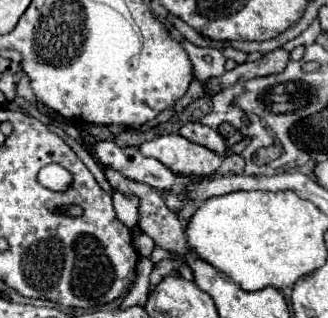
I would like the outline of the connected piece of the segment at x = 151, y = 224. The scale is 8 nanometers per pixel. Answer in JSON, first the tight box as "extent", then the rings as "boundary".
{"extent":[104,169,188,291],"boundary":[[[104,169],[104,173],[106,173],[106,179],[110,181],[110,185],[112,185],[116,191],[120,191],[120,193],[124,193],[124,195],[136,195],[136,197],[138,197],[138,201],[140,201],[140,207],[138,207],[138,213],[140,213],[138,227],[140,227],[146,235],[150,235],[158,247],[162,247],[162,249],[174,253],[172,259],[164,259],[164,261],[160,261],[160,263],[154,265],[154,269],[152,269],[152,273],[150,273],[150,291],[152,291],[166,275],[178,275],[178,267],[180,267],[180,263],[184,263],[184,255],[188,253],[188,241],[186,241],[186,233],[184,233],[184,223],[166,207],[164,199],[160,197],[160,193],[158,193],[156,189],[152,189],[152,187],[148,187],[148,185],[144,185],[144,183],[128,181],[126,177],[120,177],[120,173],[116,173],[114,169]]]}

